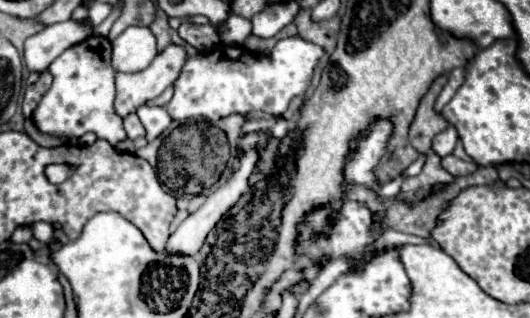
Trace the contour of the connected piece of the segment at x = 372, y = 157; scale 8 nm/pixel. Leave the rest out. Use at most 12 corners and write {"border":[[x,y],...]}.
{"border":[[378,120],[354,142],[348,180],[380,190],[372,168],[382,158],[392,124]]}

